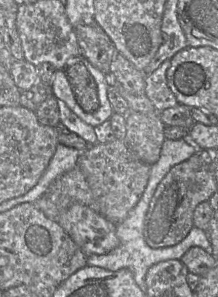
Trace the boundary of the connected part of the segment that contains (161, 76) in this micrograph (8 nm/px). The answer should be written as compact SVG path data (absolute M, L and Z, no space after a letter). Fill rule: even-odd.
M166 60L153 73L145 77L145 94L157 112L182 105L168 86L167 71L170 66L171 61Z

